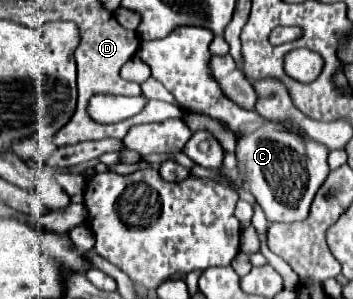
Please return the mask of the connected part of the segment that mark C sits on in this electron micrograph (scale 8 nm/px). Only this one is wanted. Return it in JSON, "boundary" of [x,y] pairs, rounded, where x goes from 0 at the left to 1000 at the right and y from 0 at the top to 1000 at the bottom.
{"boundary":[[[501,87],[462,134],[399,140],[388,187],[428,227],[428,254],[450,268],[513,348],[524,375],[575,375],[637,408],[677,468],[671,562],[700,629],[734,676],[762,749],[858,742],[875,722],[887,656],[932,582],[932,502],[881,462],[819,448],[790,415],[751,401],[728,375],[705,375],[632,321],[592,234],[592,140],[603,107],[564,87]]]}

